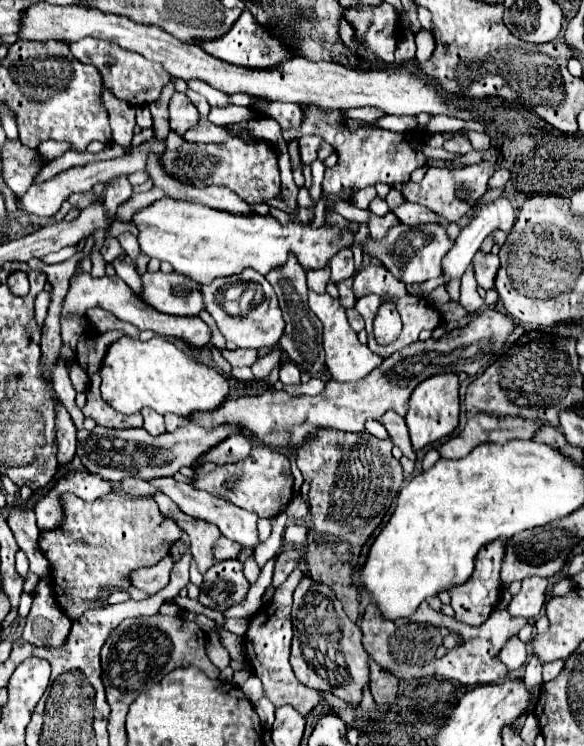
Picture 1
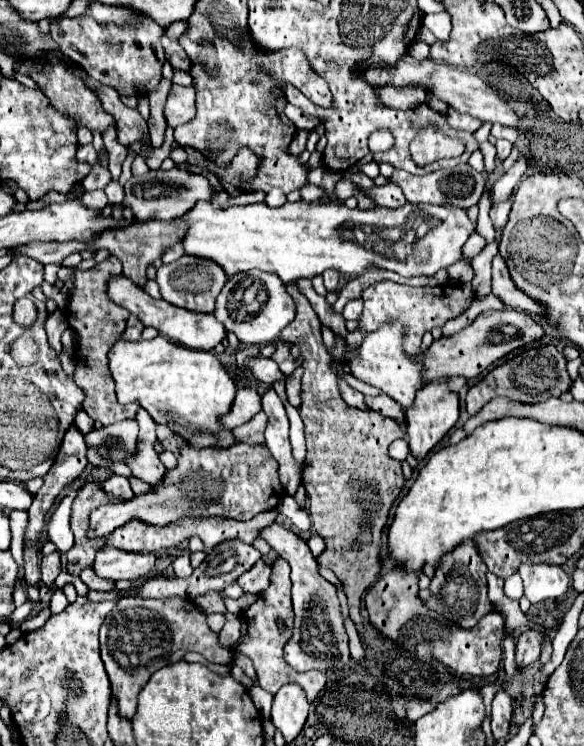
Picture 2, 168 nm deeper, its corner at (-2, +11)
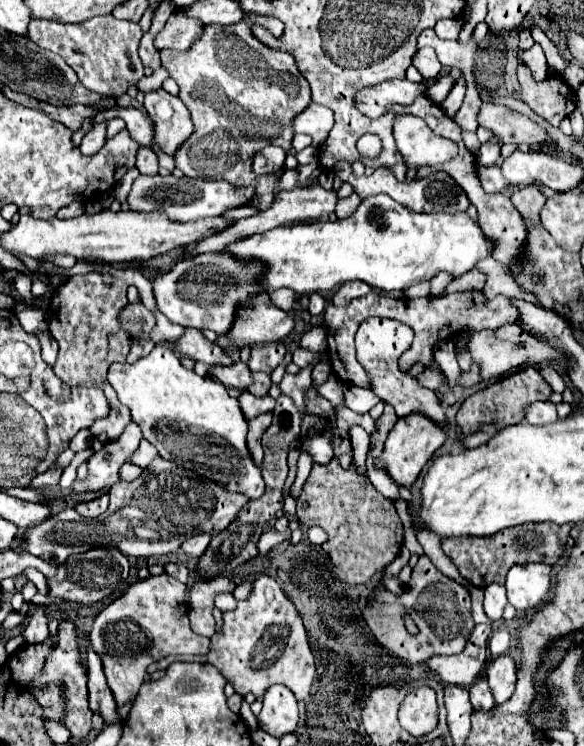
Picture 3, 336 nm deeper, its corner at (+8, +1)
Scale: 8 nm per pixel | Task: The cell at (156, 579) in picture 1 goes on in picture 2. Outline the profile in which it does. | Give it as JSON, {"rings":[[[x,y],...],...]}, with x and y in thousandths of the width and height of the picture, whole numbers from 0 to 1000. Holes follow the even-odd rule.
{"rings":[[[173,736],[163,749],[163,768],[176,776],[238,776],[252,773],[265,760],[262,741],[211,741],[207,736]]]}

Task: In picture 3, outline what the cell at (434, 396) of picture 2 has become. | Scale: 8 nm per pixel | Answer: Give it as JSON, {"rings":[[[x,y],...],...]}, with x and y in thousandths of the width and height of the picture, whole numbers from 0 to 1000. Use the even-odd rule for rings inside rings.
{"rings":[[[700,556],[693,562],[683,562],[676,572],[666,578],[659,599],[649,613],[639,615],[639,623],[646,629],[656,629],[683,653],[704,653],[717,634],[724,631],[728,621],[741,613],[741,607],[762,594],[762,578],[748,572],[745,567],[735,567],[724,556]]]}

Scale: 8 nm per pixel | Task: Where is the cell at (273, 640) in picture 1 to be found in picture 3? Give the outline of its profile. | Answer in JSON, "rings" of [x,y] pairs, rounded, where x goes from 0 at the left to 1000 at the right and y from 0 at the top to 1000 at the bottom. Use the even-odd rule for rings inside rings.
{"rings":[[[443,771],[430,784],[426,800],[406,806],[399,819],[382,822],[378,849],[365,849],[358,875],[344,878],[344,883],[365,889],[409,932],[430,926],[440,937],[457,921],[481,916],[505,929],[509,940],[519,940],[539,910],[539,881],[515,827],[478,782],[461,771]]]}

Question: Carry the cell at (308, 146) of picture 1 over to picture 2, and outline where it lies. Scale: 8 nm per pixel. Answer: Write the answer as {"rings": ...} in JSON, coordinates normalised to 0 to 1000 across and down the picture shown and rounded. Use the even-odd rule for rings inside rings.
{"rings":[[[509,173],[505,184],[502,184],[498,194],[495,194],[495,202],[498,202],[505,210],[512,210],[512,208],[522,202],[522,197],[526,197],[526,184],[529,184],[529,176]]]}

